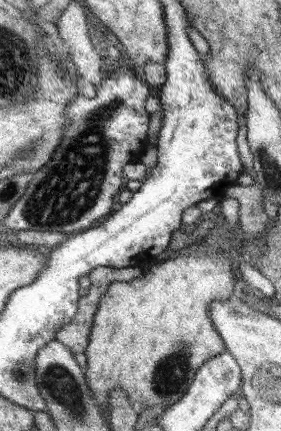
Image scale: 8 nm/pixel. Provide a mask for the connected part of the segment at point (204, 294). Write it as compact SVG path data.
M223 252L217 254L216 257L218 258L208 259L196 256L178 257L173 260L169 259L150 266L140 277L128 283L117 281L107 287L107 292L101 296L101 301L99 301L98 311L94 314L93 331L89 333L89 343L85 347L86 371L83 373L86 386L88 386L88 390L90 391L90 398L92 398L92 402L102 412L108 411L108 396L110 396L110 391L116 390L116 388L124 391L124 396L130 402L130 406L137 408L138 411L153 405L161 405L168 408L170 405L174 405L174 403L182 400L182 397L185 396L186 390L194 377L194 373L196 373L196 369L204 361L210 359L210 357L214 357L225 351L224 342L221 340L221 337L218 337L217 330L210 323L207 307L211 301L231 299L230 295L232 284L234 283L234 276L230 273L232 269L230 268L231 262L228 260L228 257Z

